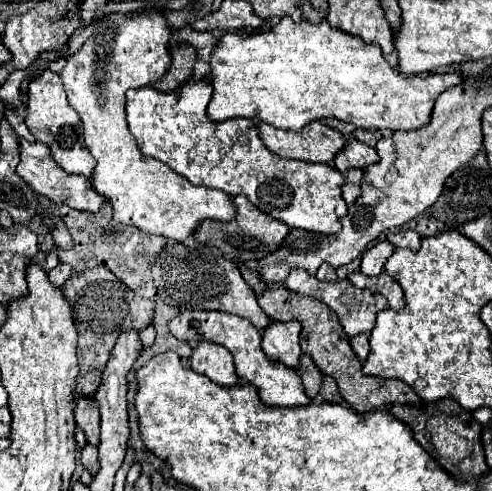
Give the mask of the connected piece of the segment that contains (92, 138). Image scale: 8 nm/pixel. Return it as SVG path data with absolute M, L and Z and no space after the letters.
M156 9L144 13L146 15L138 17L110 13L106 21L96 25L94 35L82 49L66 57L68 63L60 77L70 105L82 119L84 143L90 155L98 161L92 175L92 187L108 197L114 207L114 219L118 223L134 225L144 233L164 235L182 243L204 219L232 221L236 217L236 207L228 193L196 187L162 161L142 155L136 139L128 131L124 113L126 91L152 85L170 67L168 23Z

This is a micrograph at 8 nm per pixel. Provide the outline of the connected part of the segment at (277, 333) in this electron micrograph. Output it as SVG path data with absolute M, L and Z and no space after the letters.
M272 321L262 335L262 351L270 359L282 361L286 367L296 369L302 355L300 329L302 325L298 321L288 321L288 323Z

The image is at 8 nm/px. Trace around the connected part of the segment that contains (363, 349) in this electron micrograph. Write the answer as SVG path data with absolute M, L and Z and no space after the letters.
M356 335L356 337L350 337L350 345L354 349L354 353L360 357L360 361L366 361L368 357L368 335Z

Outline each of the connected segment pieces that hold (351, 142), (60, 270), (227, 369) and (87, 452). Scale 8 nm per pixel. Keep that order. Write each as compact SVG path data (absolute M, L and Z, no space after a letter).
M348 139L346 147L334 157L334 167L340 173L346 173L352 167L366 169L366 165L372 165L372 163L378 163L378 153L356 139Z
M60 263L60 265L54 267L52 271L48 271L50 283L52 283L54 287L62 287L70 275L72 275L72 267L66 265L66 263Z
M200 341L190 357L190 367L222 387L232 387L238 383L230 351L218 343Z
M86 443L86 447L82 449L82 457L80 457L82 465L90 471L90 473L96 473L98 471L98 451L94 445Z

